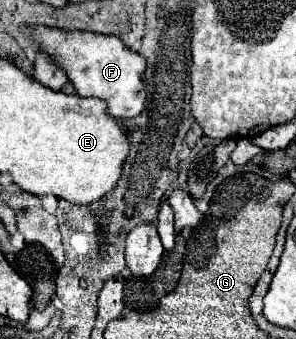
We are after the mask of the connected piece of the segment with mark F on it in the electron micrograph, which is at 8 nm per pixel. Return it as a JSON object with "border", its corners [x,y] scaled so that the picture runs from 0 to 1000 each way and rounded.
{"border":[[[139,77],[111,94],[111,112],[132,124],[139,153],[166,159],[253,248],[267,283],[321,283],[361,301],[361,330],[389,348],[456,348],[490,324],[497,307],[497,254],[490,254],[490,201],[497,183],[476,159],[436,147],[395,106],[328,106],[314,94],[240,94],[172,88]]]}

